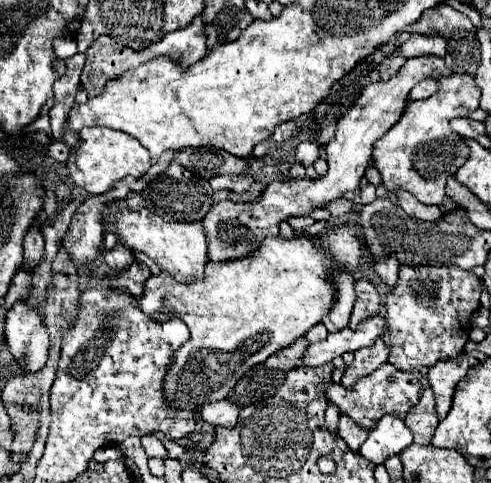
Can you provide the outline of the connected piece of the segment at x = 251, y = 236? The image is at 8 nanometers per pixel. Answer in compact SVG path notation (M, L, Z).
M414 57L408 59L400 73L394 75L390 81L376 81L364 87L356 103L338 121L334 139L326 145L326 175L316 179L288 177L284 181L274 181L264 189L264 193L256 201L220 201L208 211L202 221L208 237L208 261L232 261L236 257L246 257L248 253L254 253L260 247L260 241L264 241L264 237L278 235L282 221L288 221L290 217L310 215L314 209L324 207L334 199L340 199L346 191L356 191L360 179L364 177L366 163L372 159L374 141L378 141L402 117L404 101L412 87L424 79L440 79L450 73L452 71L440 57Z

